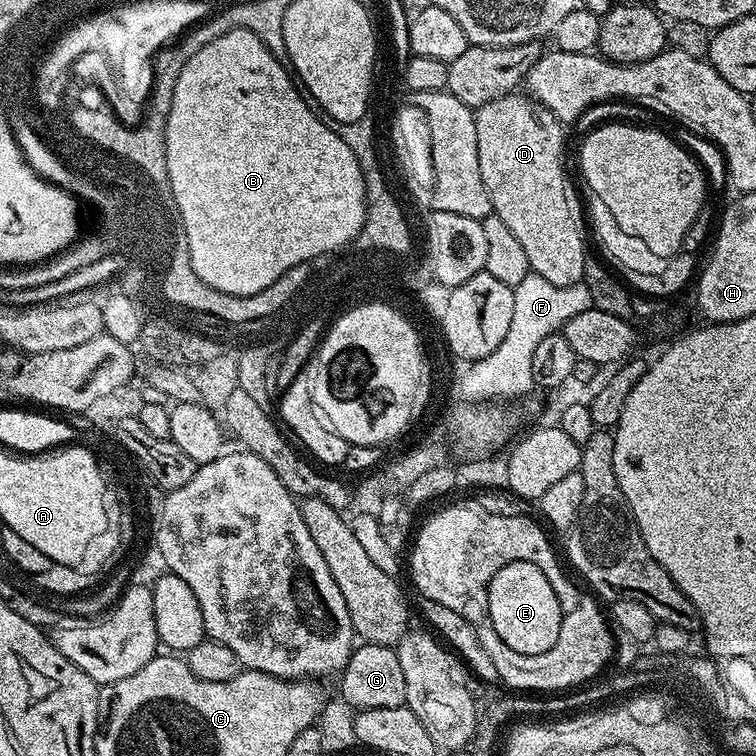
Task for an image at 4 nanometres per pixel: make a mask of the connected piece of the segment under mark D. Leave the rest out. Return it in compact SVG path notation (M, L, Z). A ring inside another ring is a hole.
M509 94L500 98L494 98L490 102L483 104L480 108L475 109L474 115L476 118L476 133L478 134L478 170L482 170L482 182L486 186L486 194L492 203L493 213L498 218L502 218L502 222L506 222L507 228L509 228L509 230L512 231L518 238L518 243L521 244L526 250L526 258L530 258L530 266L532 267L533 272L537 272L539 276L546 278L546 282L554 282L554 286L574 286L575 284L581 283L581 281L584 279L584 264L589 260L590 252L587 252L587 250L584 249L584 228L586 232L585 221L583 219L580 221L580 212L578 209L571 208L571 206L568 205L568 184L566 181L564 181L564 132L566 132L565 125L560 123L559 118L557 118L553 112L546 110L542 107L542 105L536 103L535 100L524 94Z

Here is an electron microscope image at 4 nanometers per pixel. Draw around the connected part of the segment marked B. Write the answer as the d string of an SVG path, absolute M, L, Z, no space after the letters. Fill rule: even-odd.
M235 28L222 38L214 38L186 66L182 66L182 74L178 74L178 86L174 86L174 102L170 102L170 118L166 122L166 170L169 172L170 190L176 203L177 214L184 228L186 242L189 246L190 262L195 274L214 290L222 290L226 294L258 294L258 290L266 290L270 282L278 282L286 270L298 266L315 256L326 256L335 253L351 243L363 230L364 224L364 175L358 166L358 158L354 158L354 150L324 125L323 119L312 113L313 105L302 95L301 89L294 85L289 69L279 64L270 54L267 46L250 30Z

